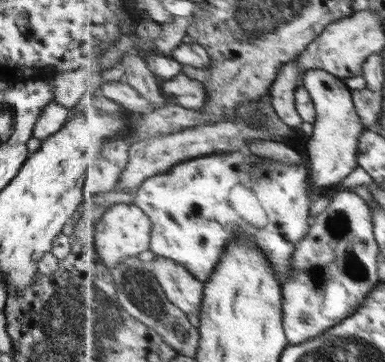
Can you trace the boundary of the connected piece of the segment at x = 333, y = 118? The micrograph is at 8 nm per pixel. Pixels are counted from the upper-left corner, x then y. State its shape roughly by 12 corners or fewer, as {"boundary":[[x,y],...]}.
{"boundary":[[345,79],[303,85],[318,120],[307,144],[316,200],[360,166],[367,128]]}

